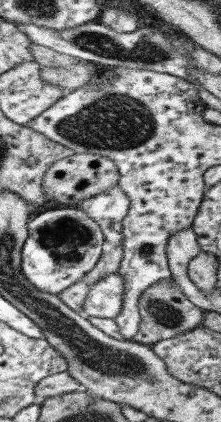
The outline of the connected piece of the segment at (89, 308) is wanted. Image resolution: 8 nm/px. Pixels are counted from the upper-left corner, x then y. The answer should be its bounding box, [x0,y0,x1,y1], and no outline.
[82,271,124,319]

